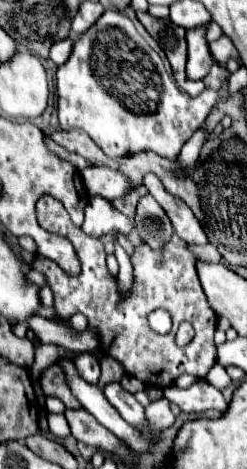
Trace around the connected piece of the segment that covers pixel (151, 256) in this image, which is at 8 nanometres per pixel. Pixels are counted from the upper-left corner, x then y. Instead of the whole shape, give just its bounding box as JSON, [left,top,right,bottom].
[32,196,216,388]

